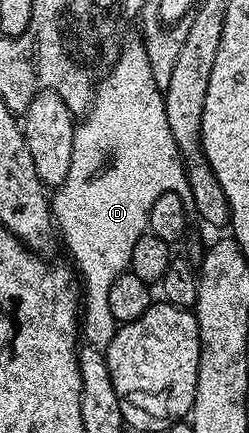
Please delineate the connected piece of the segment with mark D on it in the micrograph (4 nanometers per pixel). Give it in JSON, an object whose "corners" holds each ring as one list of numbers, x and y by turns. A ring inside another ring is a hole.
{"corners":[[135,40,128,50,127,47,120,49,115,63,99,79,90,108,75,127,69,176,65,176,50,199,53,221,61,235,62,245,63,242,67,245,70,261,81,279,81,338,86,345,106,351,113,340,117,323,109,308,111,285,117,276,128,273,133,247,143,234,148,233,149,208,153,208,161,192,170,190,175,190,185,200,191,197,183,158,173,140,173,132,169,132,163,91,154,83,145,44]]}

